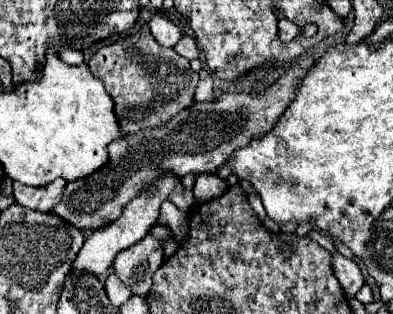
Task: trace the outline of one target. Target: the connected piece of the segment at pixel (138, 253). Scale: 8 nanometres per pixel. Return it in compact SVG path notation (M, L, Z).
M157 223L143 239L143 243L133 245L131 249L125 249L115 259L113 263L115 275L131 289L133 295L145 297L149 293L153 285L151 277L163 263L163 251L159 243L169 237L171 237L171 231L165 225Z

